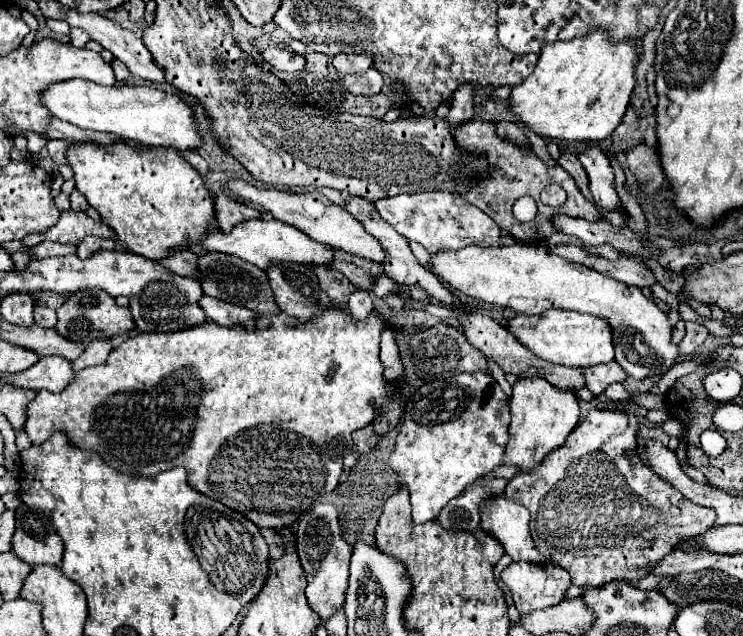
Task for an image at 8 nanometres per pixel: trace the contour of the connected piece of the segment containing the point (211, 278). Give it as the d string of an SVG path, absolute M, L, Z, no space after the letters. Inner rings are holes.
M208 253L208 255L202 255L198 259L198 269L202 275L200 283L202 283L202 289L206 295L234 303L234 305L240 305L240 307L246 307L246 309L252 309L260 315L272 315L272 313L280 311L280 307L274 301L274 293L270 289L268 275L260 267L246 263L234 255Z

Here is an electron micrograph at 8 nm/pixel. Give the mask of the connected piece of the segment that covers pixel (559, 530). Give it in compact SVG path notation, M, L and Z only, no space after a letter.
M594 409L574 427L566 443L552 451L534 473L520 473L506 485L504 497L530 511L534 547L542 557L568 569L572 583L578 587L602 587L616 577L636 581L646 575L640 573L640 565L652 565L652 561L660 561L660 557L668 555L672 545L676 545L676 537L692 537L714 525L714 509L688 501L678 489L652 473L652 469L640 465L640 457L636 457L636 429L638 419L626 409Z

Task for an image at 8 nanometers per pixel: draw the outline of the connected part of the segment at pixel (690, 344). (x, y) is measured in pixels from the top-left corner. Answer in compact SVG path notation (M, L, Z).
M686 323L686 337L680 341L678 345L678 351L680 351L680 357L686 357L690 353L694 353L702 343L704 339L708 337L708 331L704 325L696 325L696 323Z

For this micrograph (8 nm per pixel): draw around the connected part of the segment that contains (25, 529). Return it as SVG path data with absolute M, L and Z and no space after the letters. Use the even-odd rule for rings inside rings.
M26 505L16 509L16 533L12 539L14 553L30 565L60 565L64 545L50 519Z

